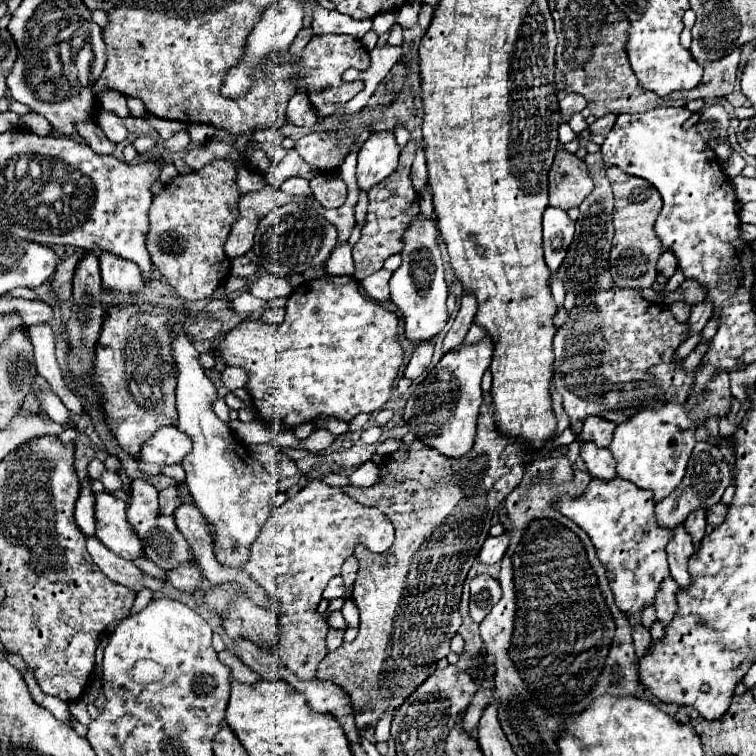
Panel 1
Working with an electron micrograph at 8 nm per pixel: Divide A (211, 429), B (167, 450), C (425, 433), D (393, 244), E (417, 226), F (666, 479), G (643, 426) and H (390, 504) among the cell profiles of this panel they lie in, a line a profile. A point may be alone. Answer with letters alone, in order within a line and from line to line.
A
B
C
D
E
F G
H

